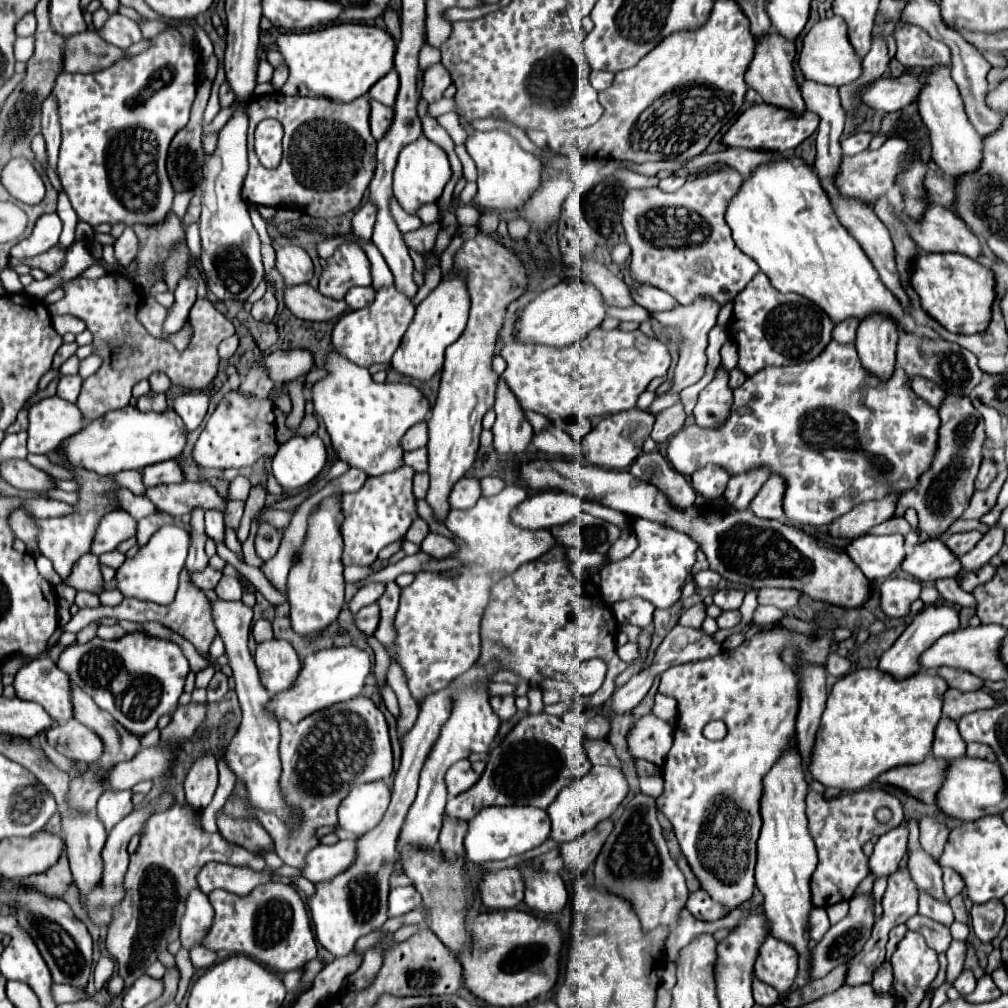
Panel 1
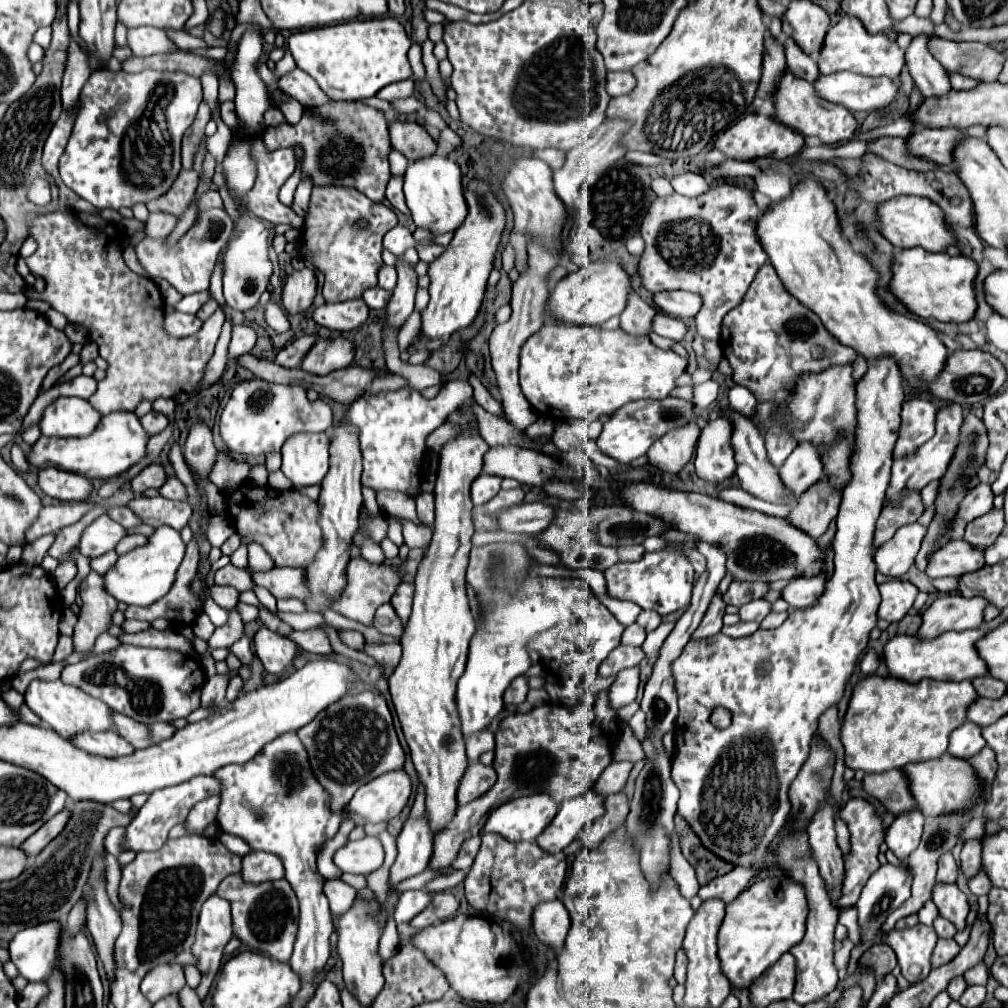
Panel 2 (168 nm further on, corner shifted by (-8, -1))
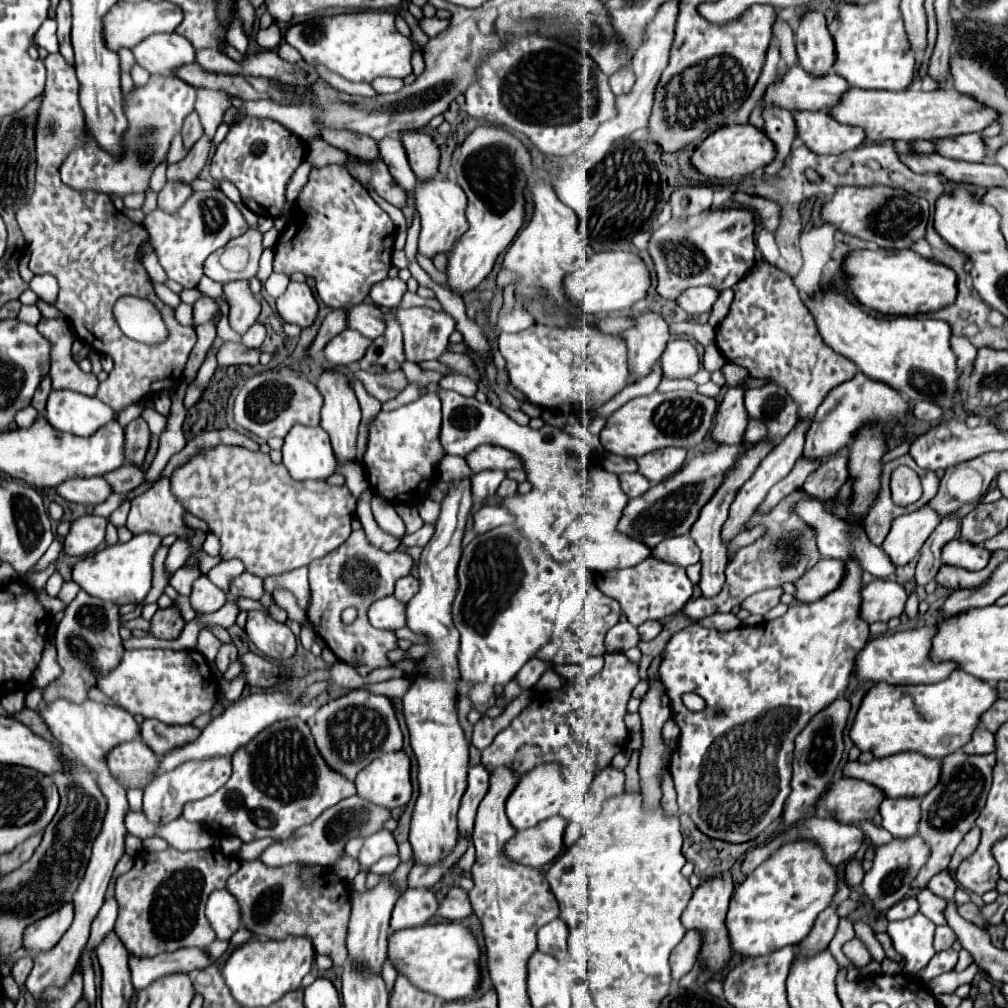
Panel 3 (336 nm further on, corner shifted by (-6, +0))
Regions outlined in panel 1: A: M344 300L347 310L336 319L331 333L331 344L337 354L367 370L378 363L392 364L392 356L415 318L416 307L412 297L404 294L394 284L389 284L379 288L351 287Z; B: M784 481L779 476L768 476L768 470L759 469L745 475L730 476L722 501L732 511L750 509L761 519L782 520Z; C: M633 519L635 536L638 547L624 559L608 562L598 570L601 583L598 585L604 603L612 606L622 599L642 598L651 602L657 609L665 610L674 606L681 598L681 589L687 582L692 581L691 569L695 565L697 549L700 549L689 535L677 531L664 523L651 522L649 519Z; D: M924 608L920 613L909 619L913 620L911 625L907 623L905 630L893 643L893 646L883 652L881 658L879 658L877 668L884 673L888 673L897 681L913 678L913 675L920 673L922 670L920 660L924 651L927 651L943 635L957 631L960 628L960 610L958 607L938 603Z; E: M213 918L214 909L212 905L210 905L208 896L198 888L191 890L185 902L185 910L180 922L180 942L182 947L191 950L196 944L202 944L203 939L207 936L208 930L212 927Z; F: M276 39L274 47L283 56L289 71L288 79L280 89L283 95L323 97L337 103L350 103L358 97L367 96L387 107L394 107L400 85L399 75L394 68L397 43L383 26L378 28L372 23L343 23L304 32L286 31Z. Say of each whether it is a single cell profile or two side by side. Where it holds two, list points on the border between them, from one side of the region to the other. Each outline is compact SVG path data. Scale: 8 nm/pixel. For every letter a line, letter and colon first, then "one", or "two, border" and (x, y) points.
A: two, border (375, 288), (374, 298), (368, 304), (361, 308), (347, 310)
B: two, border (769, 476), (750, 501), (748, 507)
C: one
D: one
E: one
F: two, border (394, 68), (391, 68), (367, 92), (367, 95)

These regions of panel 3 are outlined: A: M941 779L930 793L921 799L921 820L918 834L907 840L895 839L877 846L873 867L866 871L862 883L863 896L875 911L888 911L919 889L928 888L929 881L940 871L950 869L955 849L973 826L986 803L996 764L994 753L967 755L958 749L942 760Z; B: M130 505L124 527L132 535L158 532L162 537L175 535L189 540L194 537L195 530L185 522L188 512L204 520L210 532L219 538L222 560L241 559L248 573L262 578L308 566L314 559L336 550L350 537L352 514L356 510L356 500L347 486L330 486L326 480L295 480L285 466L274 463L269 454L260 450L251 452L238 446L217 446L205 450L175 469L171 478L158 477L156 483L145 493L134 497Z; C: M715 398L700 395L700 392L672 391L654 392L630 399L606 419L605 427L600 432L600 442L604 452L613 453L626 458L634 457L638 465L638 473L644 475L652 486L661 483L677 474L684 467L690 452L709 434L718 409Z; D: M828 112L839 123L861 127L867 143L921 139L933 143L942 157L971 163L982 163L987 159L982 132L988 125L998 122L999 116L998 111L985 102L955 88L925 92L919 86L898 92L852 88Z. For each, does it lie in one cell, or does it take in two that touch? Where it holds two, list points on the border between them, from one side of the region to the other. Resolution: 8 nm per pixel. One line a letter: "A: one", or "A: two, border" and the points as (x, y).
A: two, border (918, 834), (918, 837), (928, 847), (929, 854), (910, 883), (913, 891)
B: two, border (170, 478), (169, 488), (186, 511)
C: two, border (689, 452), (683, 446), (665, 446), (634, 457)
D: two, border (981, 134), (978, 131), (971, 131), (954, 136), (935, 137), (929, 140)

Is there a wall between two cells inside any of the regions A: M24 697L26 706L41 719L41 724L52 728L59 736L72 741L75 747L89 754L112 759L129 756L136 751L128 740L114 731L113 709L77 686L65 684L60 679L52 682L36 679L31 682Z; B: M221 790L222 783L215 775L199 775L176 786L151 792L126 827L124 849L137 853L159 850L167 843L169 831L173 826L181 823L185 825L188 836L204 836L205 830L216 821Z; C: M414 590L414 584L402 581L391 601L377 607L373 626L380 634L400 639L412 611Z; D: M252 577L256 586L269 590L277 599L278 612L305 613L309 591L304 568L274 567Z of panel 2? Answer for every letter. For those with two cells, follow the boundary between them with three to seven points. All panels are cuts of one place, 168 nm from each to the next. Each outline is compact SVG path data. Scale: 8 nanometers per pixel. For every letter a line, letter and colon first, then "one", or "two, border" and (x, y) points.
A: two, border (113, 730), (84, 731), (71, 740)
B: two, border (219, 795), (213, 794), (197, 801), (181, 822)
C: two, border (390, 602), (394, 612), (405, 625)
D: two, border (277, 600), (280, 598), (295, 598), (304, 602)

